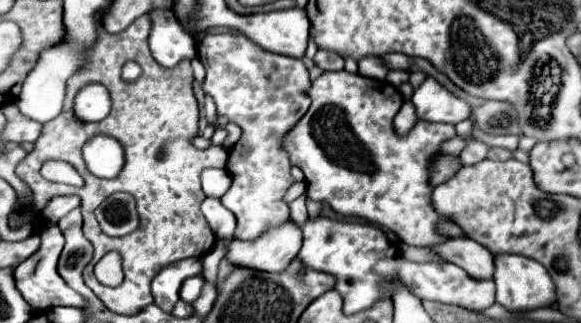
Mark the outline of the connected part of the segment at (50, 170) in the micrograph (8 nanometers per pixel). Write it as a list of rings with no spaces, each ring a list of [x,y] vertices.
[[[49,160],[41,168],[43,178],[47,180],[61,180],[63,184],[73,184],[73,186],[83,186],[83,178],[77,174],[77,170],[61,160]]]

